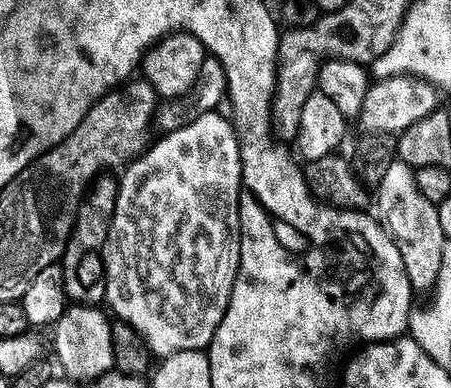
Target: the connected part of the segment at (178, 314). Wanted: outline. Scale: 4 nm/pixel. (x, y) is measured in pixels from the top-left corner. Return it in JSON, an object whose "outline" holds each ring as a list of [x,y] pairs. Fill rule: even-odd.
{"outline":[[[201,112],[190,118],[186,126],[170,130],[160,135],[157,143],[154,141],[140,156],[124,167],[117,183],[117,199],[115,212],[111,220],[111,228],[105,241],[105,302],[108,309],[117,313],[120,321],[131,324],[141,333],[143,340],[149,346],[153,356],[168,356],[175,352],[188,350],[205,350],[210,340],[215,336],[215,328],[219,328],[219,320],[227,312],[227,304],[233,296],[233,285],[237,279],[237,270],[241,266],[241,195],[243,193],[243,173],[241,165],[241,143],[237,141],[237,132],[233,123],[221,112]]]}

